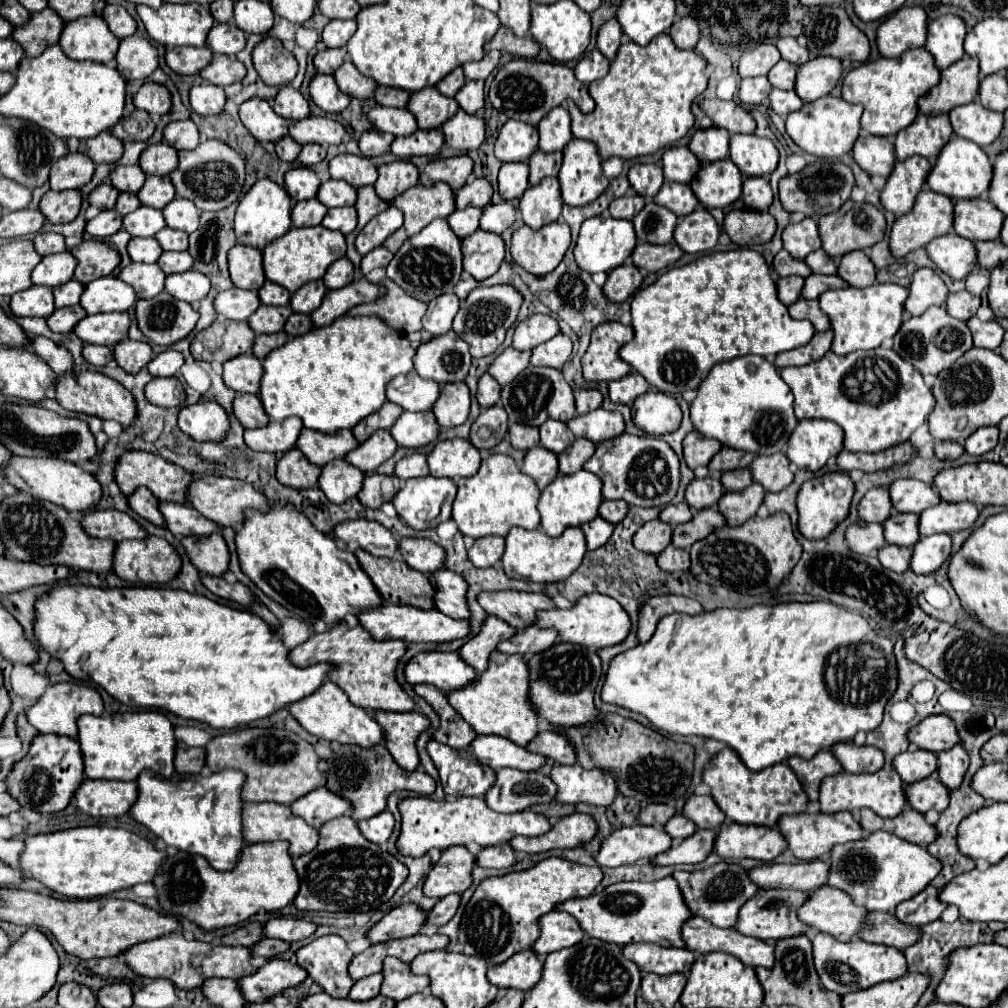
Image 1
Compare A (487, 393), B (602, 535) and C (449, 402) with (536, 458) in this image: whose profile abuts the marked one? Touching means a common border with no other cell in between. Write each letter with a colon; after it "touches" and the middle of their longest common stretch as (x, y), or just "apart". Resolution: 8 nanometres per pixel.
A: apart
B: apart
C: apart

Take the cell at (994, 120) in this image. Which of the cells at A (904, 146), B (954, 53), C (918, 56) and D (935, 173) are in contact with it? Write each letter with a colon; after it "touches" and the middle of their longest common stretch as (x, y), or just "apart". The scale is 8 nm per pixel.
A: touches (951, 124)
B: apart
C: apart
D: touches (969, 140)

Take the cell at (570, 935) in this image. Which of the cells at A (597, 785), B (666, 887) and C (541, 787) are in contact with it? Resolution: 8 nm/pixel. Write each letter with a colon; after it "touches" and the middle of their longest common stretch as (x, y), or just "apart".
A: apart
B: touches (575, 918)
C: apart

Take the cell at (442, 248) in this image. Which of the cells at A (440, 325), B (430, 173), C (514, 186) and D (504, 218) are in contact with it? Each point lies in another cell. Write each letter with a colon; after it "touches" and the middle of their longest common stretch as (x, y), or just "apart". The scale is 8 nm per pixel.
A: touches (439, 295)
B: apart
C: apart
D: apart

